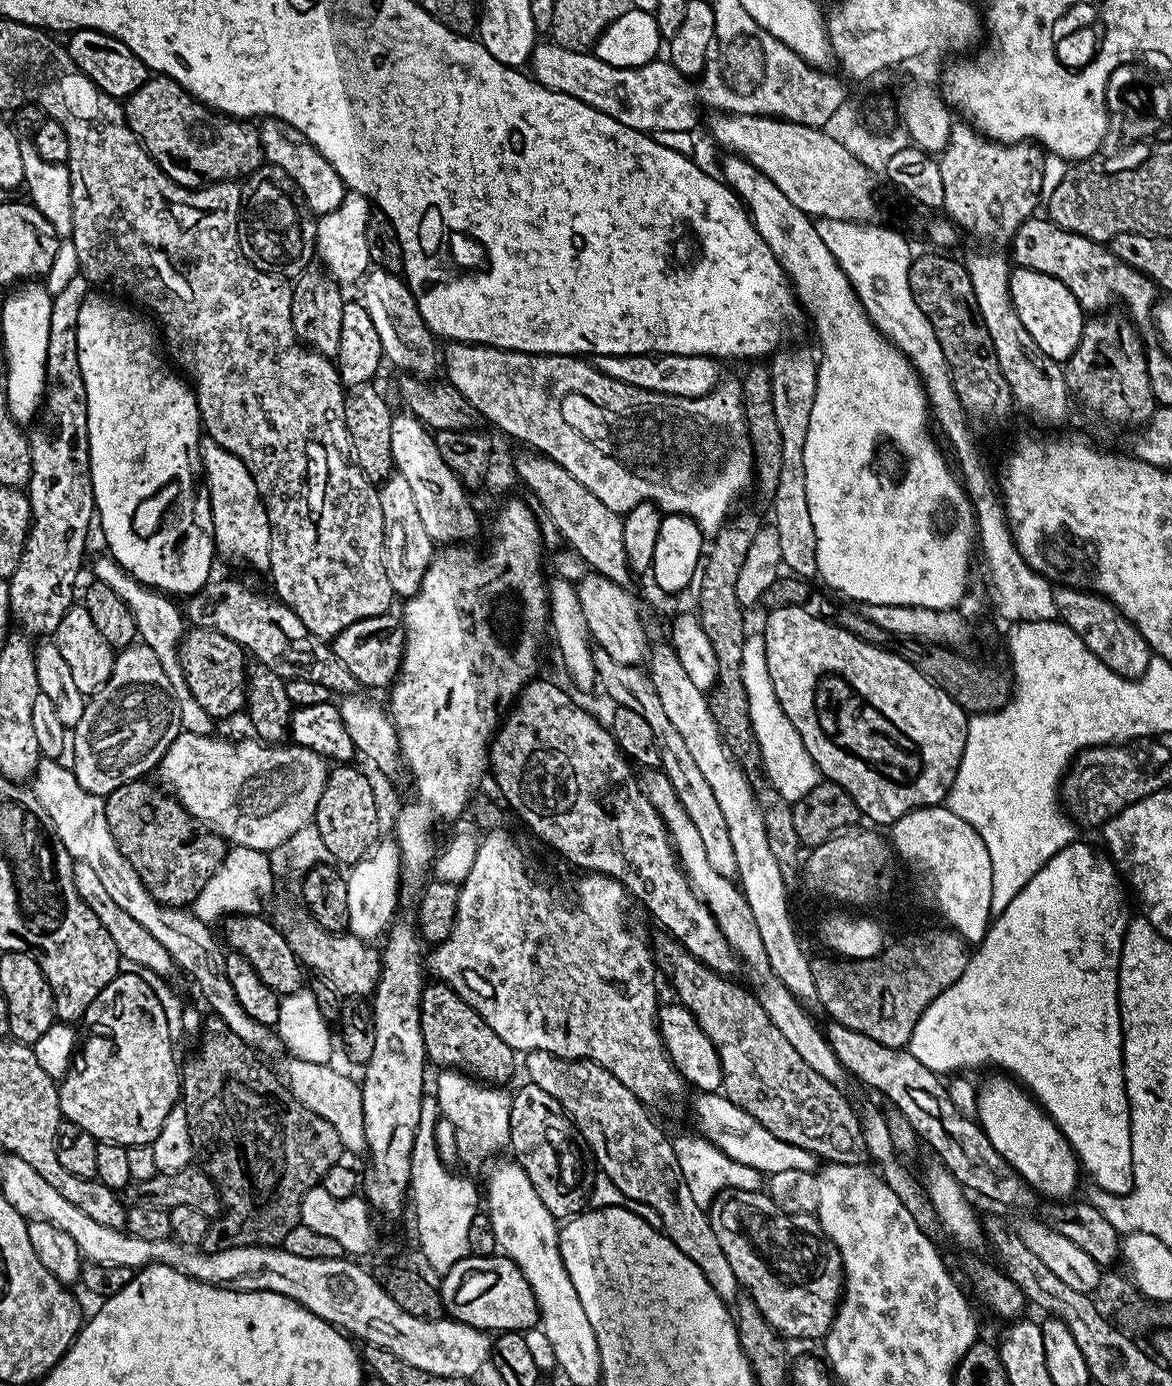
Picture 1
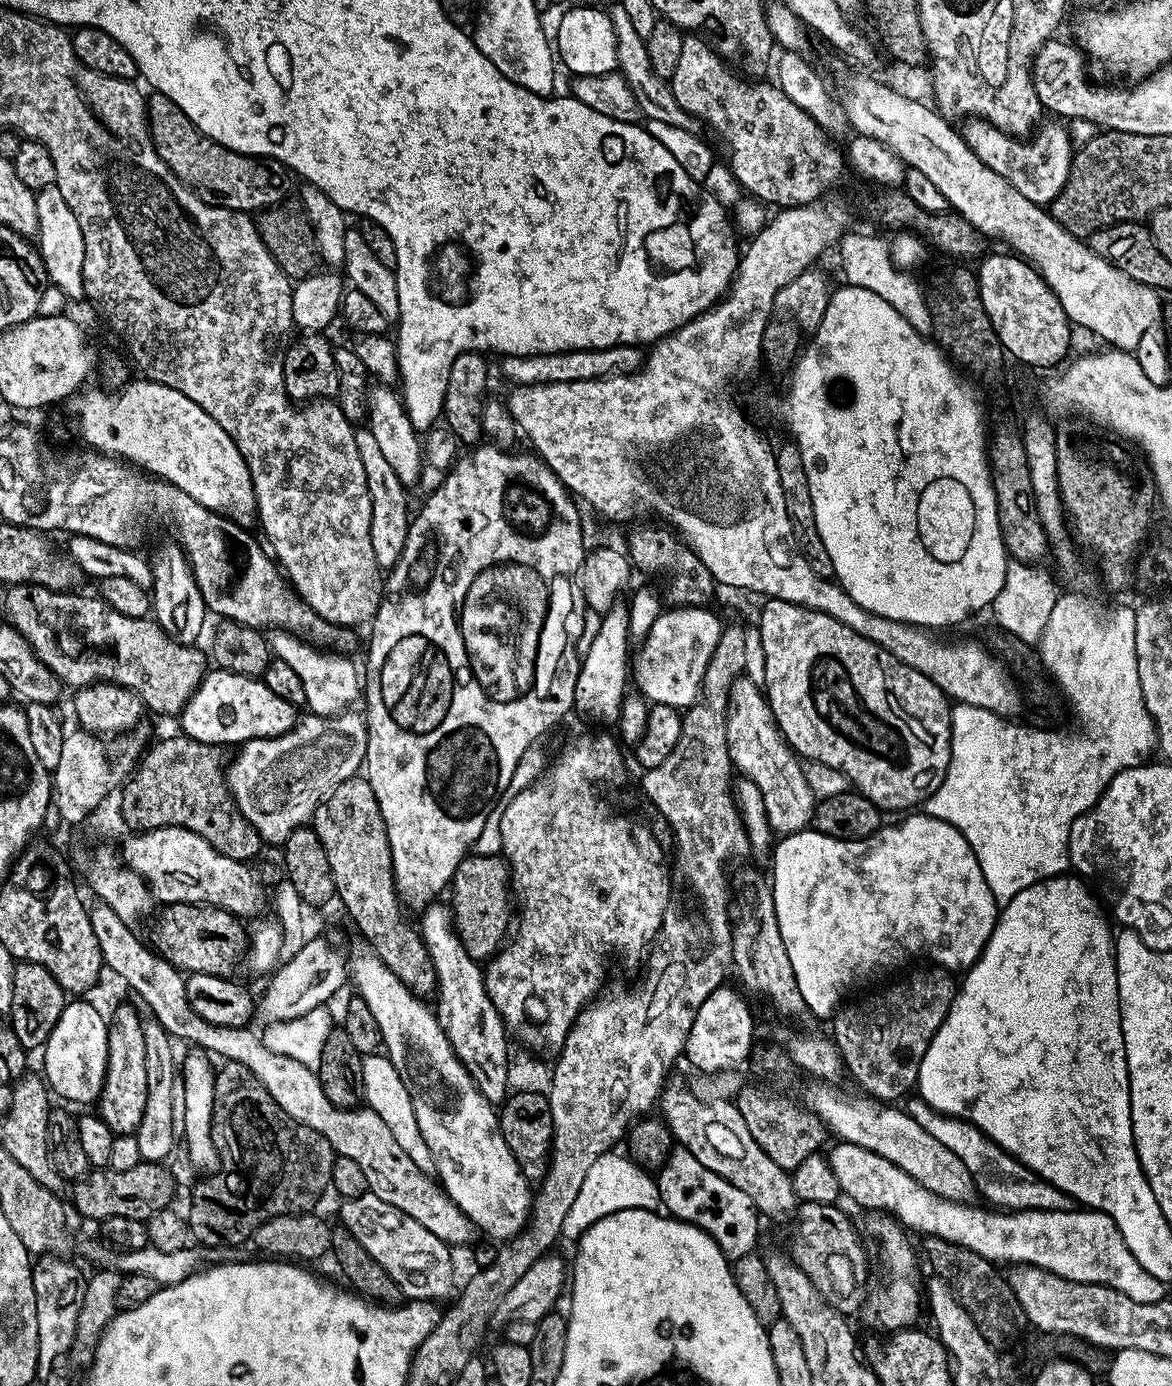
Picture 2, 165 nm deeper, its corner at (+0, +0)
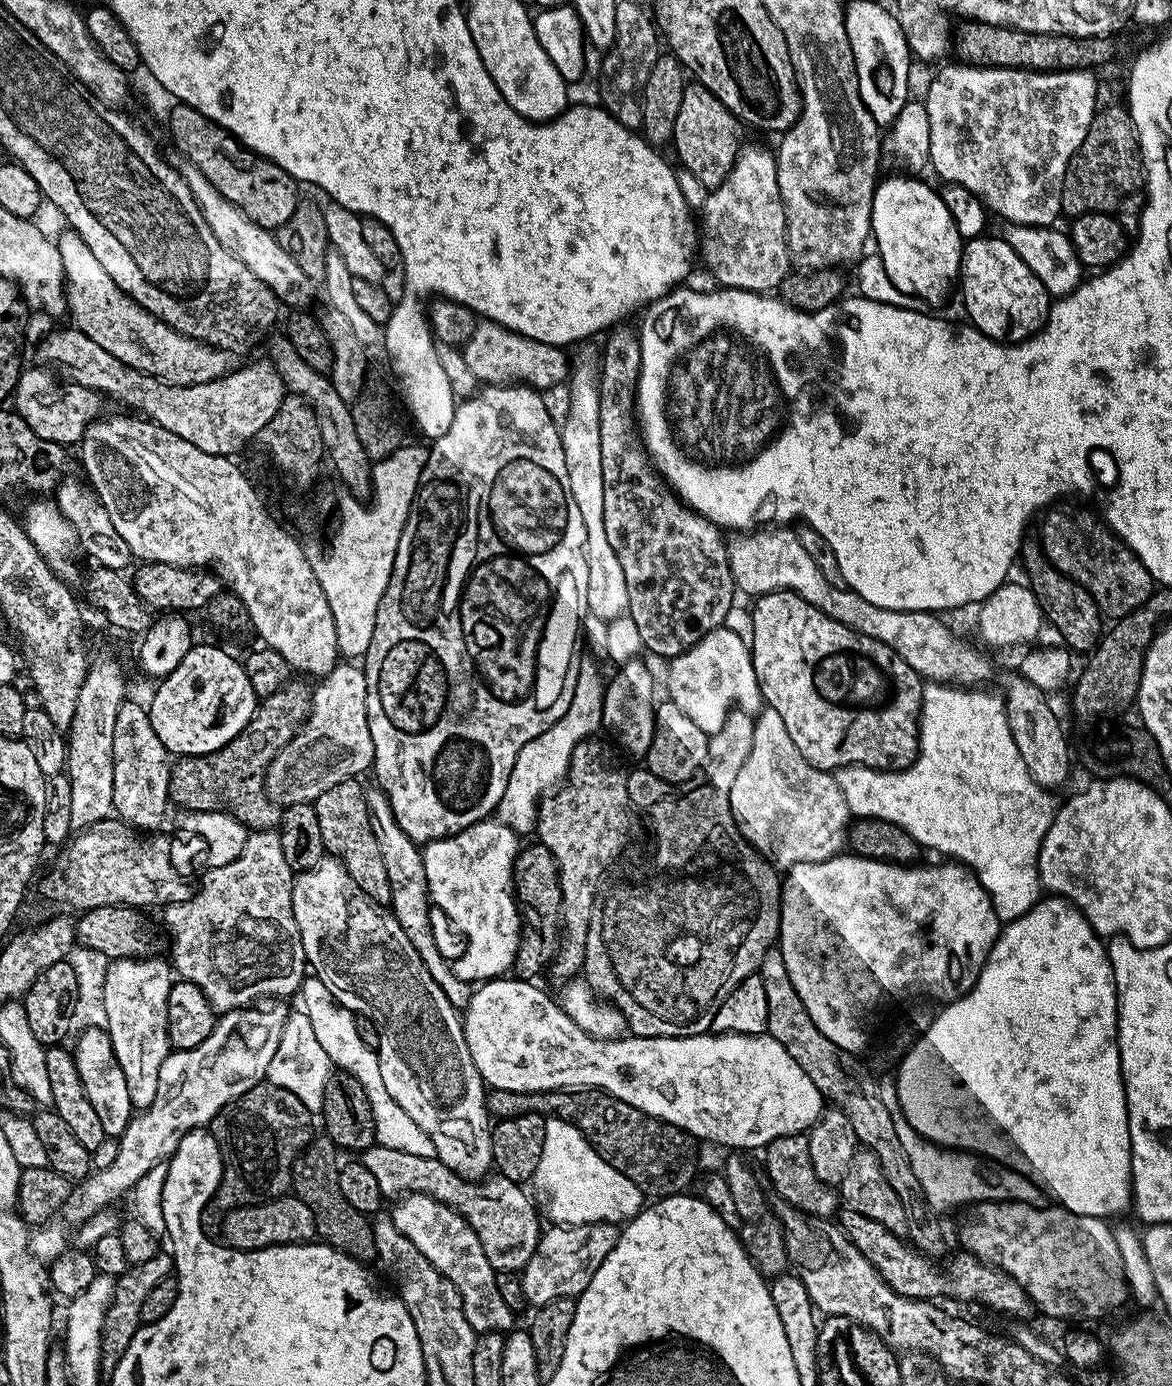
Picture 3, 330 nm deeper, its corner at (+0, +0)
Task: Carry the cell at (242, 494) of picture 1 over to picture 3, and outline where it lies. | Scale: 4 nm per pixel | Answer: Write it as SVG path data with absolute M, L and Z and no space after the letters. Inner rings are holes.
M25 367L21 371L14 393L14 411L22 417L26 426L30 426L30 430L34 430L34 434L38 434L38 438L65 446L79 445L84 431L101 415L101 393L86 386L61 382L51 371L40 368Z

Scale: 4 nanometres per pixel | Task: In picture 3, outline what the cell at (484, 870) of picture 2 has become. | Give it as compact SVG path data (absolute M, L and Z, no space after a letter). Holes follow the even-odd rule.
M539 842L521 847L516 856L516 864L512 867L512 879L516 902L522 917L520 945L514 965L514 972L519 979L535 981L540 971L547 969L560 951L562 935L562 886L558 874L558 862L554 862L554 854L546 850Z

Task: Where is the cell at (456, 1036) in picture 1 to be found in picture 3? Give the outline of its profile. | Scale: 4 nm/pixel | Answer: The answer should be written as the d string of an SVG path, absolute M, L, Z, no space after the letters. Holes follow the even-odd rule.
M353 778L330 786L326 794L314 801L318 814L318 826L322 830L324 851L336 860L350 874L354 886L362 890L368 899L381 906L391 905L390 878L386 875L386 865L382 862L382 853L378 851L378 842L374 839L374 830L370 826L370 814L366 806L366 788Z

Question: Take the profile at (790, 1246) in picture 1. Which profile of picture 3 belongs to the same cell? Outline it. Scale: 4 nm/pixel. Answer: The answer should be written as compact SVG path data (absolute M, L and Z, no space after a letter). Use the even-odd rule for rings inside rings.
M844 1208L839 1213L838 1223L840 1229L850 1238L850 1242L870 1262L870 1266L874 1266L874 1270L882 1274L882 1278L895 1292L906 1298L936 1302L939 1301L939 1296L949 1296L952 1300L973 1300L974 1303L982 1304L996 1312L1005 1312L1008 1316L1017 1316L1018 1319L1024 1320L1020 1322L1028 1322L1032 1315L1037 1315L1036 1305L1010 1274L982 1263L978 1257L971 1256L968 1252L957 1250L952 1257L949 1255L943 1261L944 1272L940 1272L939 1266L936 1265L939 1263L935 1259L916 1251L901 1237L886 1230L880 1222L866 1218L866 1214L858 1214L854 1210Z

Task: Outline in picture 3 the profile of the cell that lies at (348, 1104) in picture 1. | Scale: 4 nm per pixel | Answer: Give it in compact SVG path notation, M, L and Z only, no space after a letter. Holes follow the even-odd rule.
M376 1144L365 1148L362 1163L378 1182L378 1190L386 1198L399 1198L410 1192L421 1192L454 1209L478 1234L490 1266L497 1272L519 1273L530 1262L540 1241L542 1223L536 1217L533 1197L524 1193L519 1184L499 1174L489 1174L483 1180L467 1180L450 1170L435 1156L422 1158L418 1154L406 1154L397 1148Z

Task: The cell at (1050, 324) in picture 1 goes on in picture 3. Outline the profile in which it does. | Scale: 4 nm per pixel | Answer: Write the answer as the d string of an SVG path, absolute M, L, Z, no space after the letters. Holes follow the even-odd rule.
M981 234L963 245L958 292L964 295L967 319L991 340L1019 342L1036 335L1048 319L1050 297L1040 279L1014 254L1008 241Z

